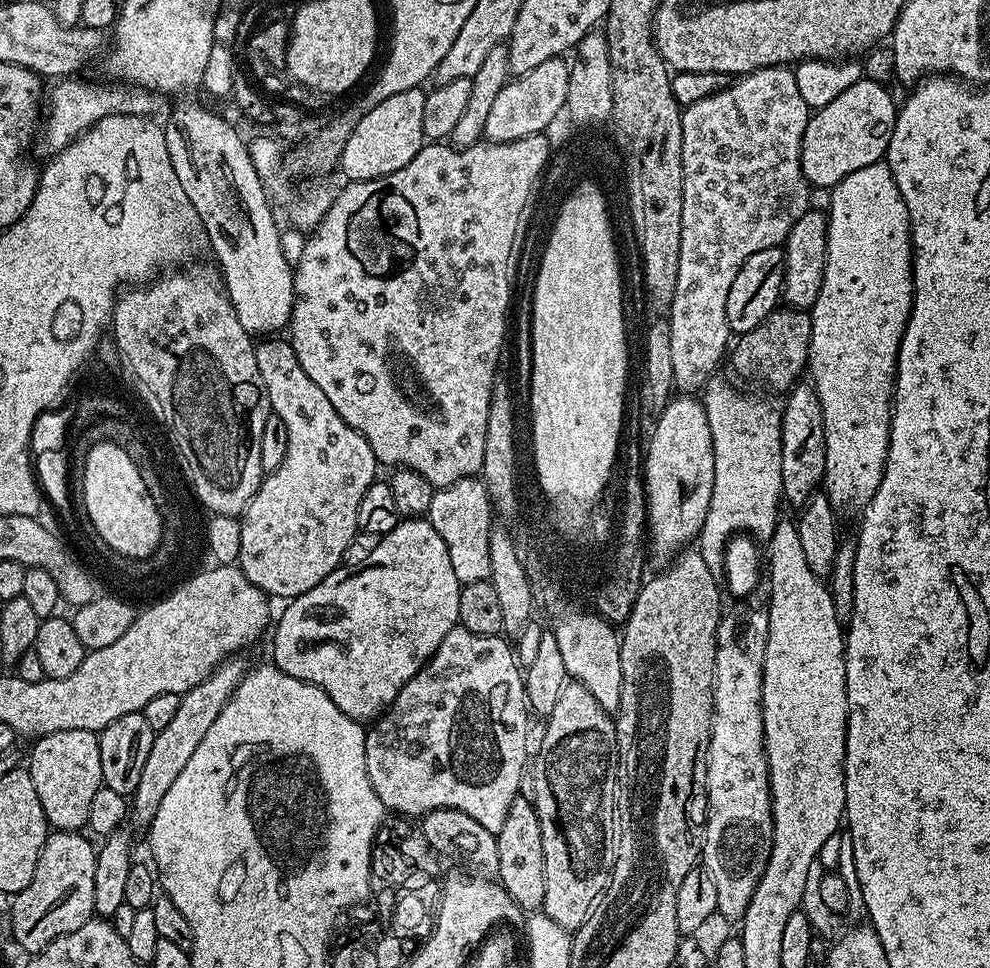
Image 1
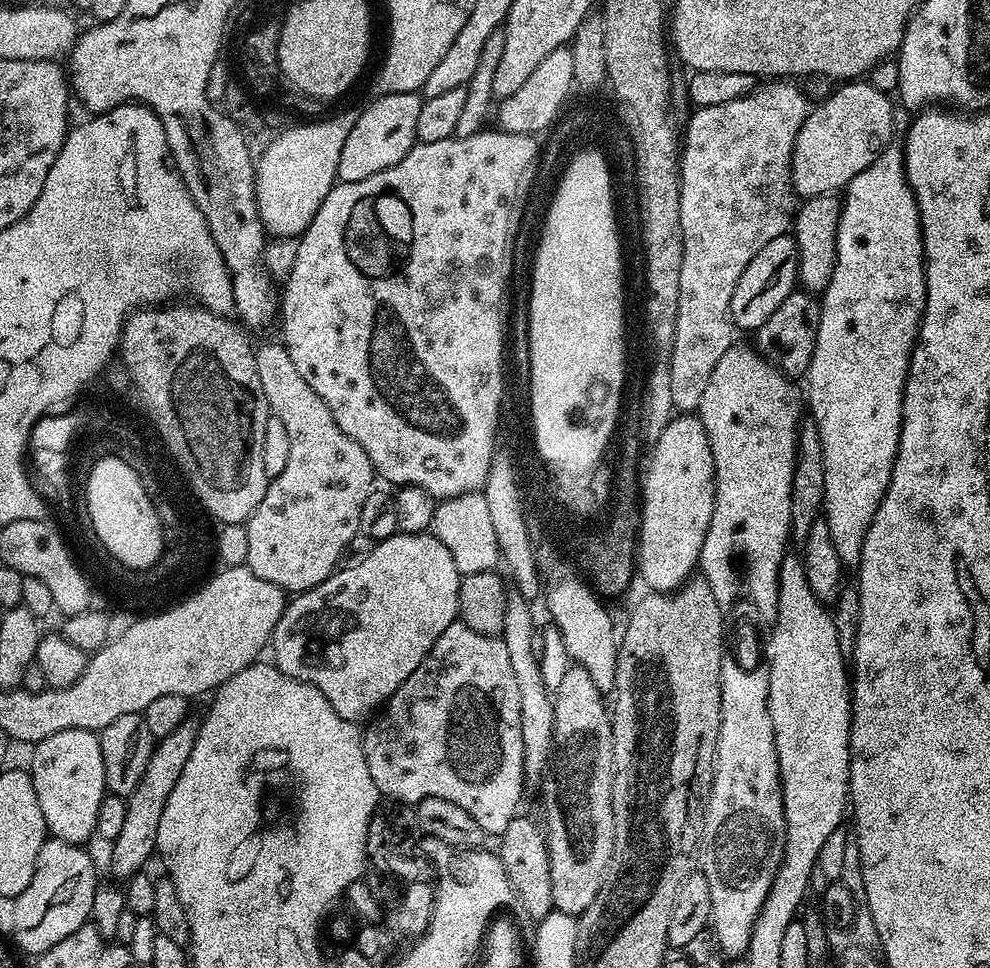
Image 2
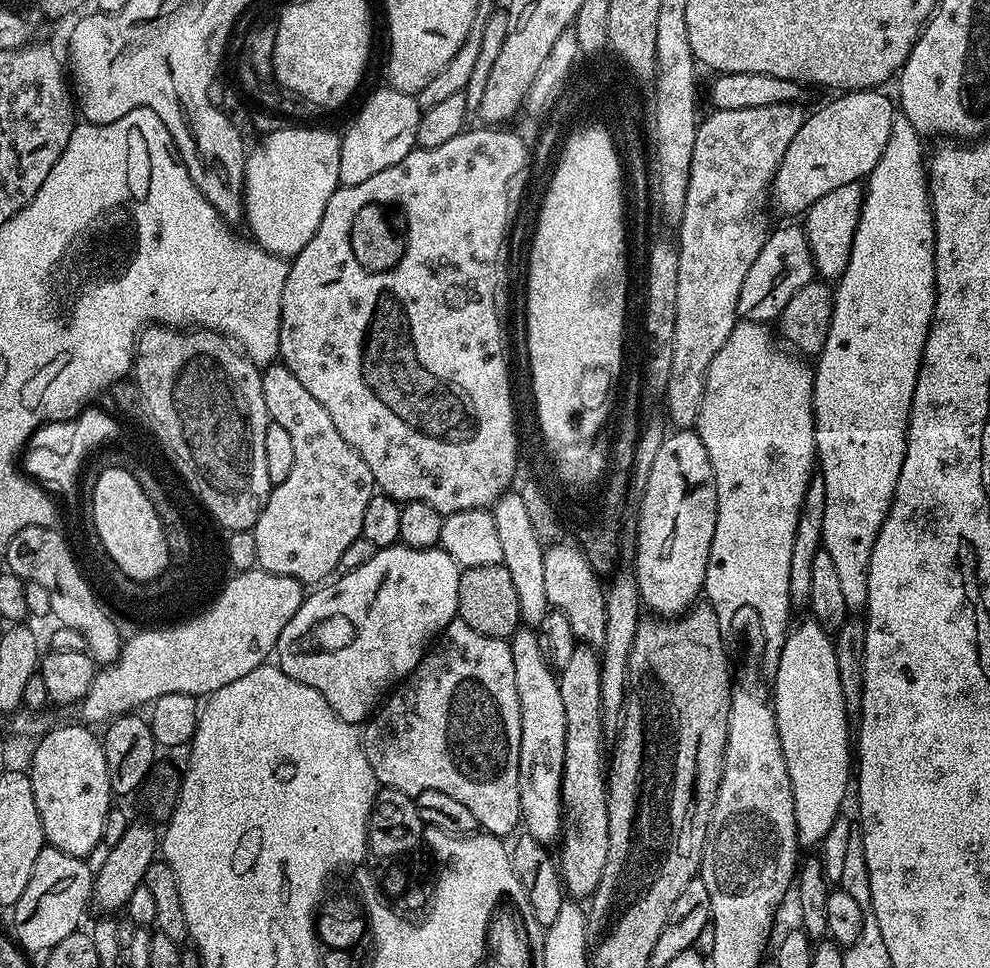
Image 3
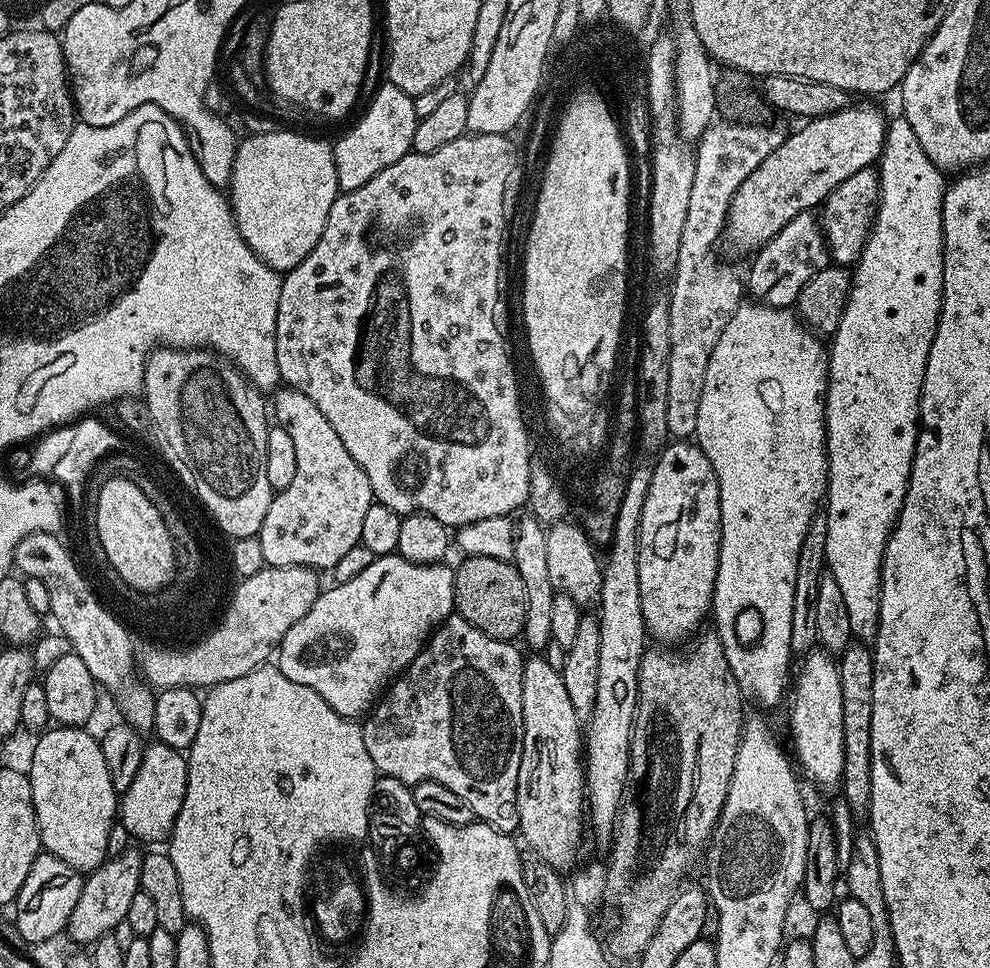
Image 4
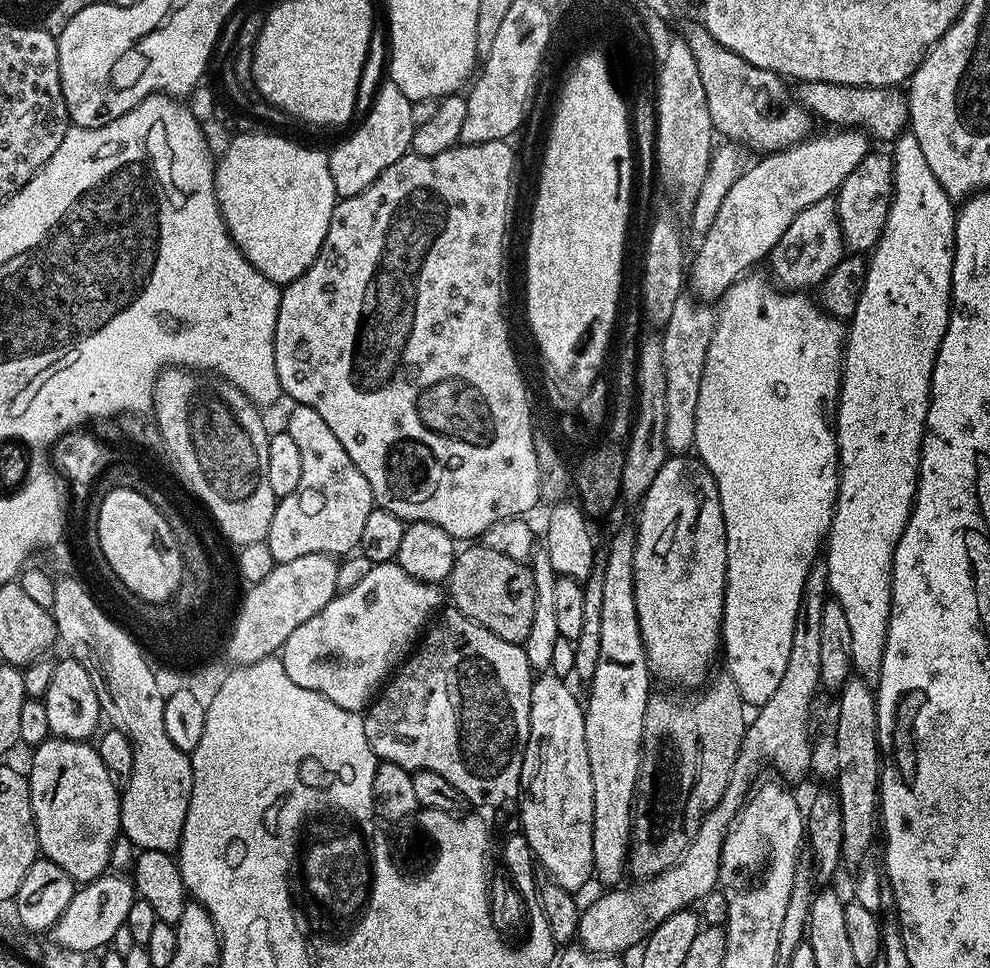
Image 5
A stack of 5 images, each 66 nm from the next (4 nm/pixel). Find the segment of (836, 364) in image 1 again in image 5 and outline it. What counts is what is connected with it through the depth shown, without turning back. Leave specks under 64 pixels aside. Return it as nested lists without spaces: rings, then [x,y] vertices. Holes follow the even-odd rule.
[[[908,130],[896,137],[890,148],[892,157],[892,205],[890,214],[886,218],[886,226],[880,235],[880,241],[870,253],[868,273],[858,298],[858,306],[850,318],[846,328],[846,343],[844,345],[844,370],[840,374],[840,394],[835,399],[834,427],[836,430],[836,448],[840,452],[840,485],[836,495],[836,509],[832,515],[832,525],[828,531],[826,541],[826,563],[828,565],[828,591],[831,599],[842,606],[846,619],[850,625],[850,639],[852,644],[852,666],[855,673],[869,682],[880,679],[882,670],[882,654],[886,650],[886,630],[892,609],[892,559],[894,550],[898,546],[898,538],[902,538],[902,530],[906,530],[906,522],[912,513],[912,504],[916,501],[916,484],[920,480],[920,451],[924,441],[924,427],[928,403],[932,393],[932,375],[934,362],[938,354],[938,346],[942,346],[942,338],[946,334],[948,325],[948,309],[952,302],[952,267],[954,266],[954,250],[956,249],[956,214],[954,201],[942,190],[938,178],[926,166],[926,158],[922,154],[922,145],[918,138]]]

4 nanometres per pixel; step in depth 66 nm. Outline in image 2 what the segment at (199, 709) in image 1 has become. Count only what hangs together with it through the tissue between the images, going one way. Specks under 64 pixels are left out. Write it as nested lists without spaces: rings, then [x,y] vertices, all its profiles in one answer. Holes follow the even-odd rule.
[[[189,718],[180,723],[178,730],[173,730],[155,741],[150,762],[146,762],[146,770],[142,773],[138,786],[134,786],[134,790],[126,798],[128,809],[126,818],[122,821],[122,831],[110,844],[114,875],[129,878],[139,873],[151,856],[153,859],[158,838],[158,822],[162,822],[162,810],[166,810],[166,798],[170,798],[174,782],[182,778],[182,769],[186,767],[186,758],[190,758],[190,750],[194,750],[199,729],[200,720]]]

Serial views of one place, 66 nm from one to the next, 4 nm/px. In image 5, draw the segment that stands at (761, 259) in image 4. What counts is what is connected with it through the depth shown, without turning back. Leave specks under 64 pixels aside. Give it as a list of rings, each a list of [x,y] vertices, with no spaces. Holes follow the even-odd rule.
[[[827,196],[822,198],[822,202],[814,202],[814,206],[806,206],[806,210],[802,210],[802,214],[798,214],[798,218],[786,226],[786,234],[782,234],[779,244],[772,247],[770,263],[776,275],[775,283],[781,289],[808,290],[811,284],[812,287],[819,285],[845,255],[844,235],[838,222],[836,201],[832,196]]]

